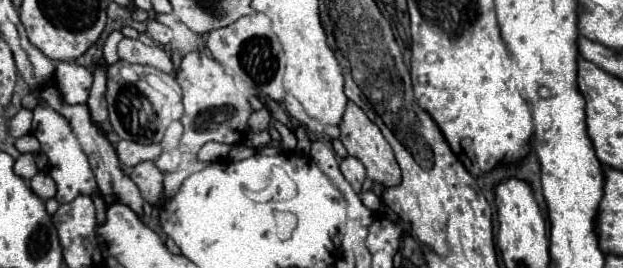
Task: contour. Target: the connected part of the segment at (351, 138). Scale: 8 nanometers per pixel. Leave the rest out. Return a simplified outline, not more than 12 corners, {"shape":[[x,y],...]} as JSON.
{"shape":[[348,101],[340,141],[380,185],[400,183],[392,147]]}

